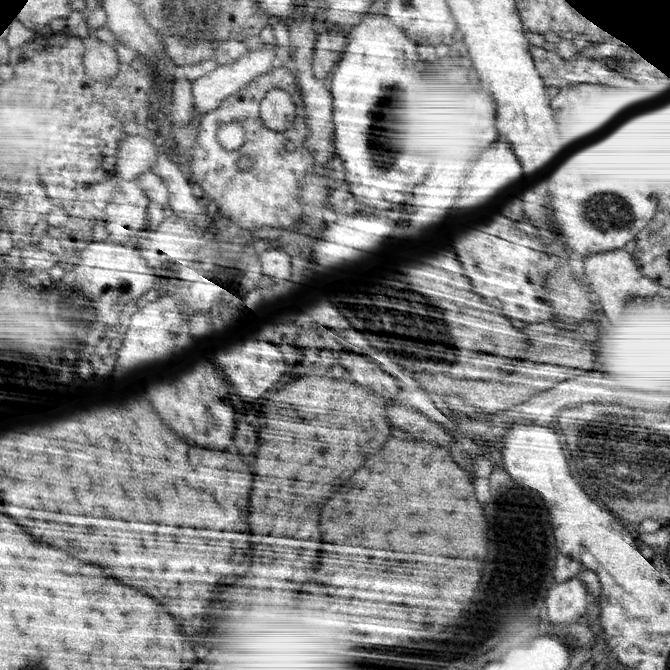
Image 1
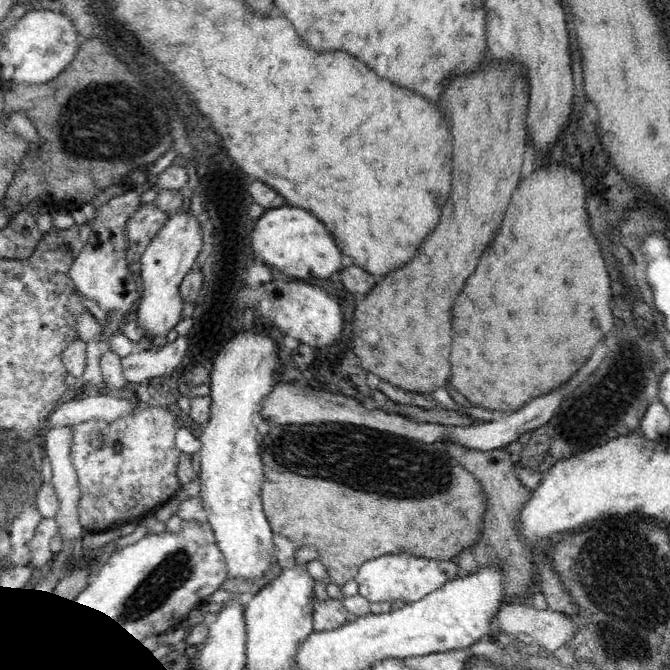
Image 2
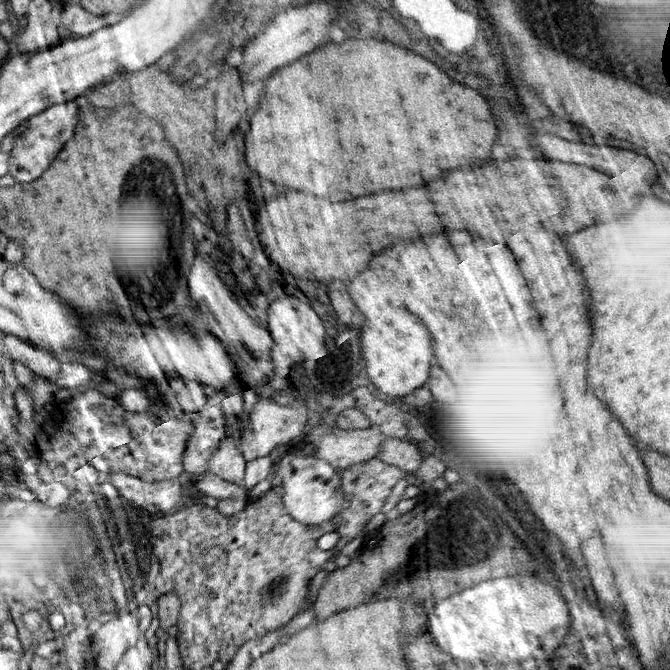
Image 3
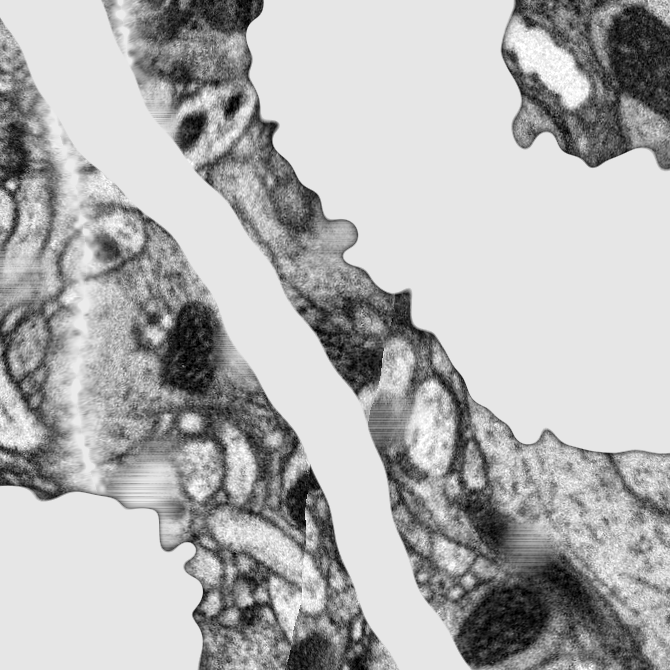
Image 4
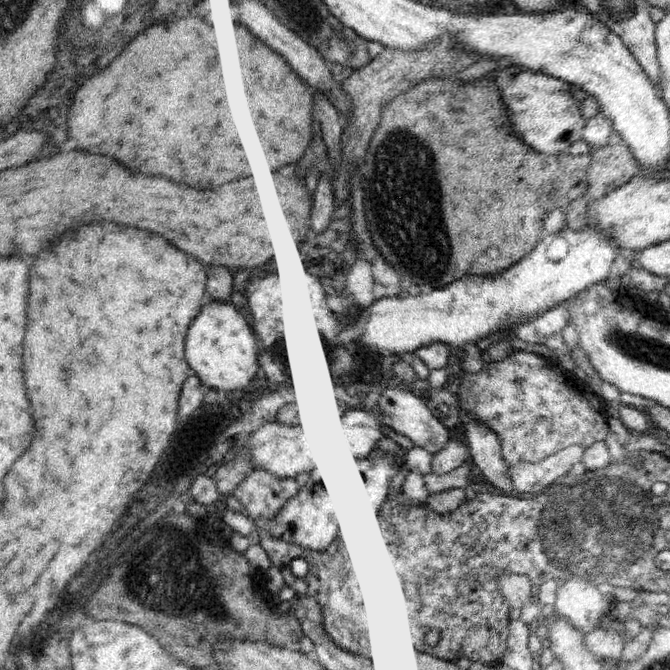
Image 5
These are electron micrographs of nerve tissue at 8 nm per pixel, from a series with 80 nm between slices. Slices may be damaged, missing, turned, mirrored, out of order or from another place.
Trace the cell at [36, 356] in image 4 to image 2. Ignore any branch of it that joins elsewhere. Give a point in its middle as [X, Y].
[326, 614]

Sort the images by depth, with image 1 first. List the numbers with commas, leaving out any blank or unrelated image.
1, 2, 5, 3, 4

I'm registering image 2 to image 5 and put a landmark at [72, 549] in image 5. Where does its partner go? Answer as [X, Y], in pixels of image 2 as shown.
[171, 59]

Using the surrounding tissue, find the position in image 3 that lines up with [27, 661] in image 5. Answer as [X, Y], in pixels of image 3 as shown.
[621, 617]

